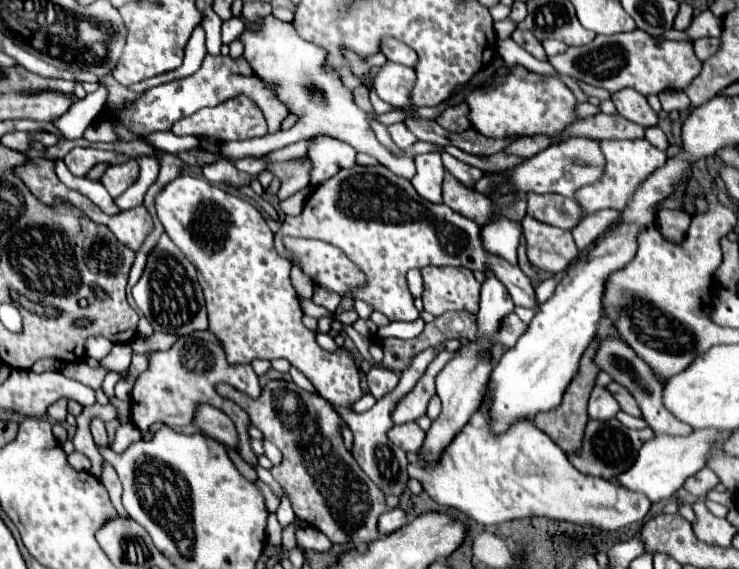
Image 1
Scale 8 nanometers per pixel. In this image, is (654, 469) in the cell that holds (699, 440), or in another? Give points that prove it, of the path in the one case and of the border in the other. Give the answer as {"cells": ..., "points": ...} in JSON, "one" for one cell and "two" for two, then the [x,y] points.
{"cells":"one","points":[[676,453]]}

